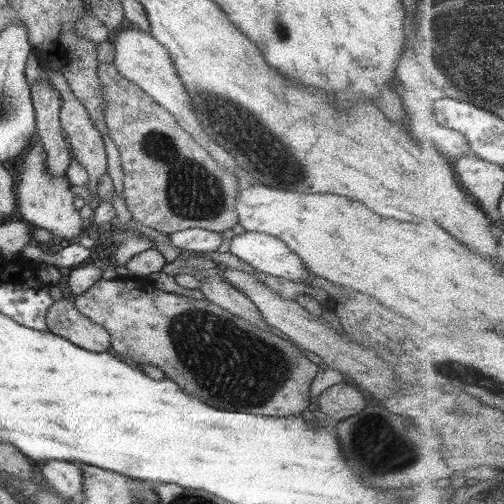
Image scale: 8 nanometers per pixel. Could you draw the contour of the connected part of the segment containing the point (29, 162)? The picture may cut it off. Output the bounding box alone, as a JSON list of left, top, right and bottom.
[15,142,82,240]

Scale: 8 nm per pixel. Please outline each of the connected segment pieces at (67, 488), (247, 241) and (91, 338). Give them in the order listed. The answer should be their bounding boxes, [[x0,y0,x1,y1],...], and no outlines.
[[41,461,82,501],[228,231,310,284],[45,298,110,352]]

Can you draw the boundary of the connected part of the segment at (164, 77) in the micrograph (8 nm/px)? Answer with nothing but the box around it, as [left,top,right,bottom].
[110,28,231,168]

